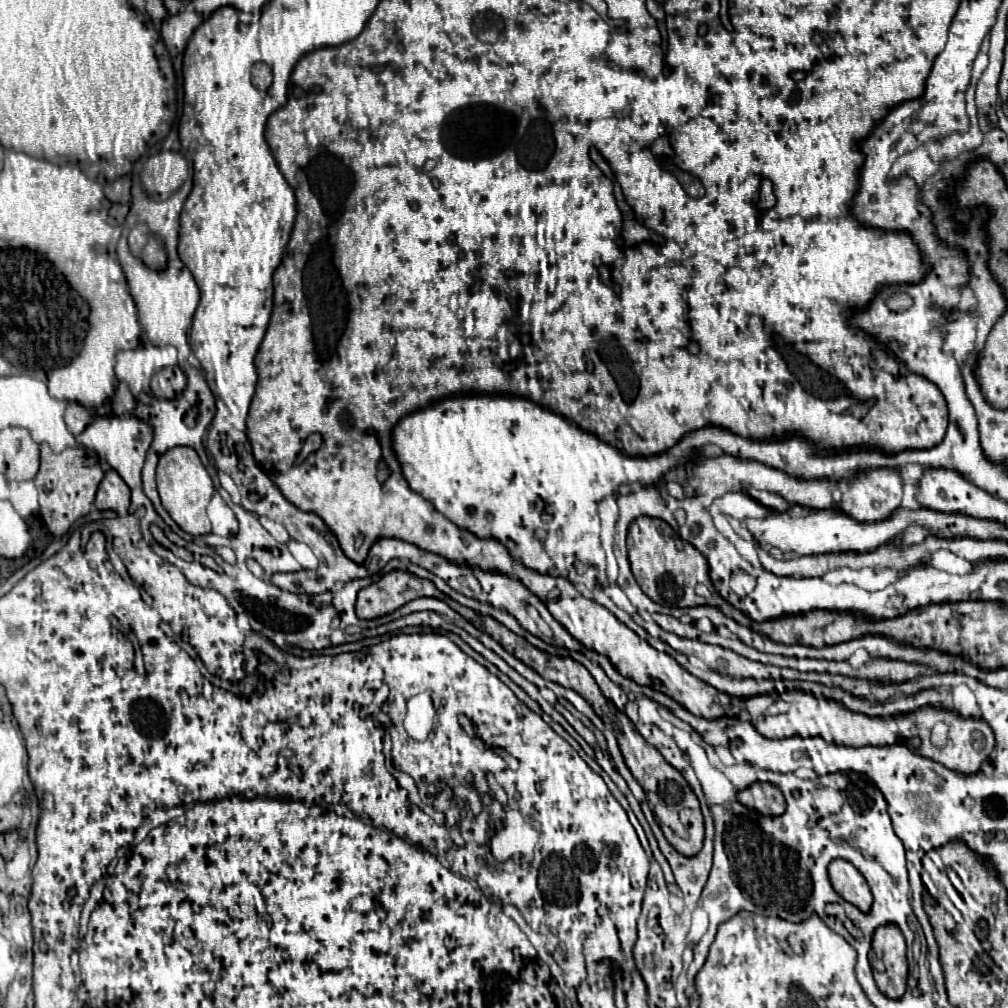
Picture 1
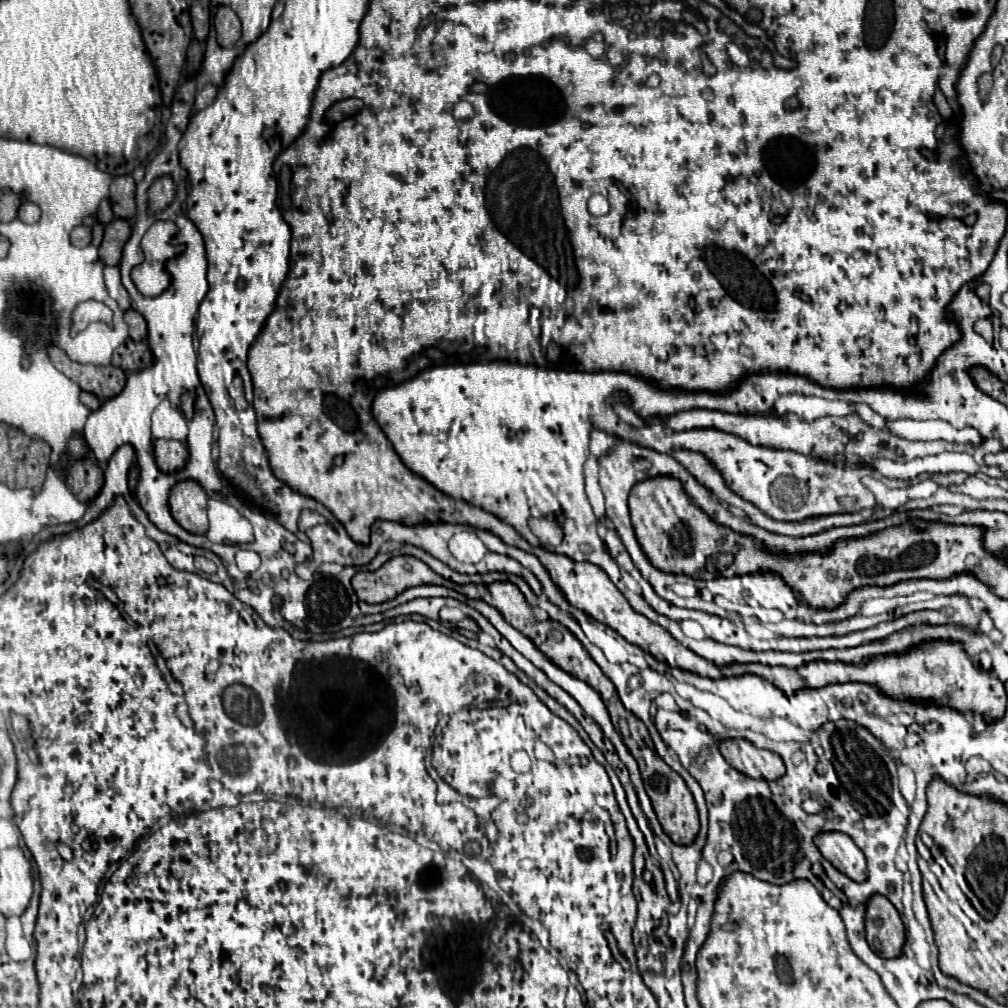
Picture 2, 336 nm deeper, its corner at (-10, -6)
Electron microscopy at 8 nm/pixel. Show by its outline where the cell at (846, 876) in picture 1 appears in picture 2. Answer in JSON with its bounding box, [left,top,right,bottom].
[815,832,867,882]

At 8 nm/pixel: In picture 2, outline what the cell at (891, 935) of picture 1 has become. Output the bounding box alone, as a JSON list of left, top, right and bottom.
[865,894,907,958]

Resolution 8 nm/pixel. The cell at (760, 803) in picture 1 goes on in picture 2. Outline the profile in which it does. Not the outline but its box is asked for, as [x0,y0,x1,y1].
[719,738,785,780]

